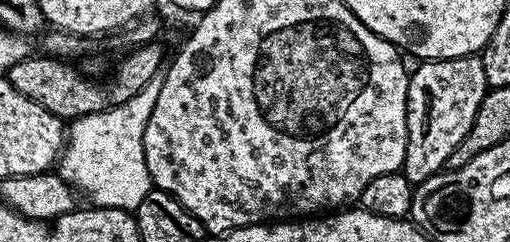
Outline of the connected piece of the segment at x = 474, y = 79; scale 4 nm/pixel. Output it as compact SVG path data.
M480 55L461 56L457 60L426 60L416 66L417 69L412 69L407 90L407 150L403 165L405 176L414 186L436 176L448 165L451 150L455 150L455 146L463 142L467 130L471 130L471 122L475 122L475 114L487 91Z

